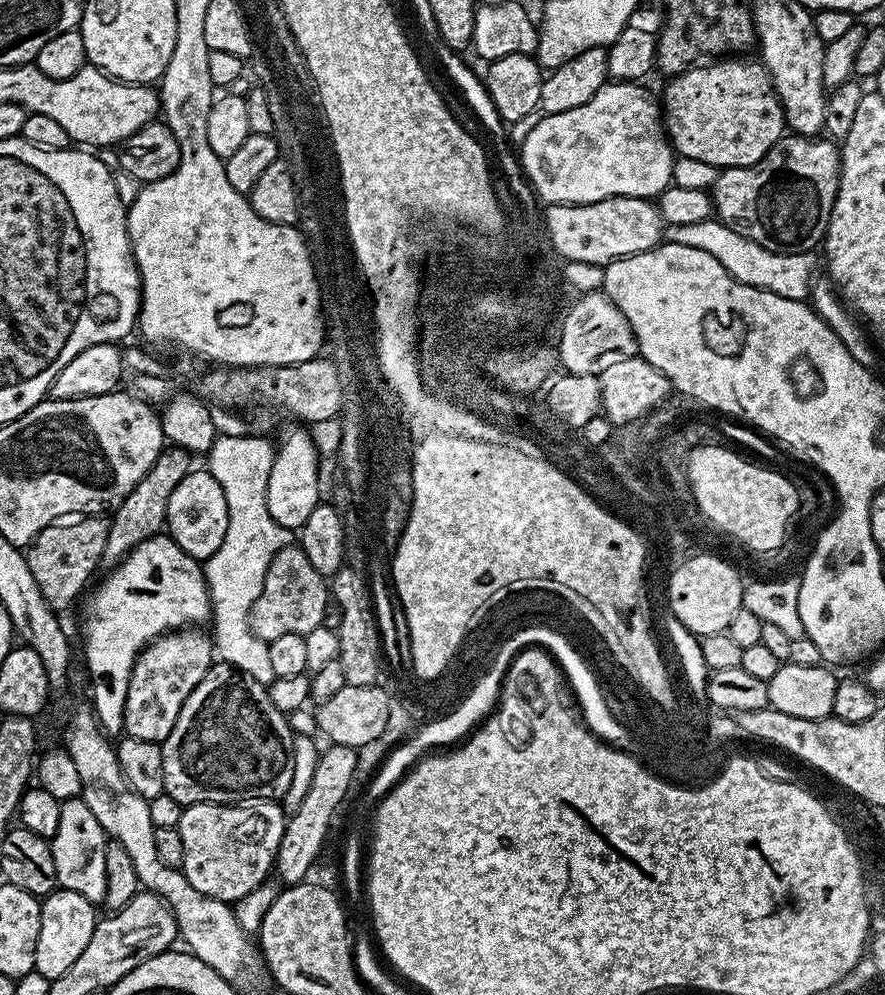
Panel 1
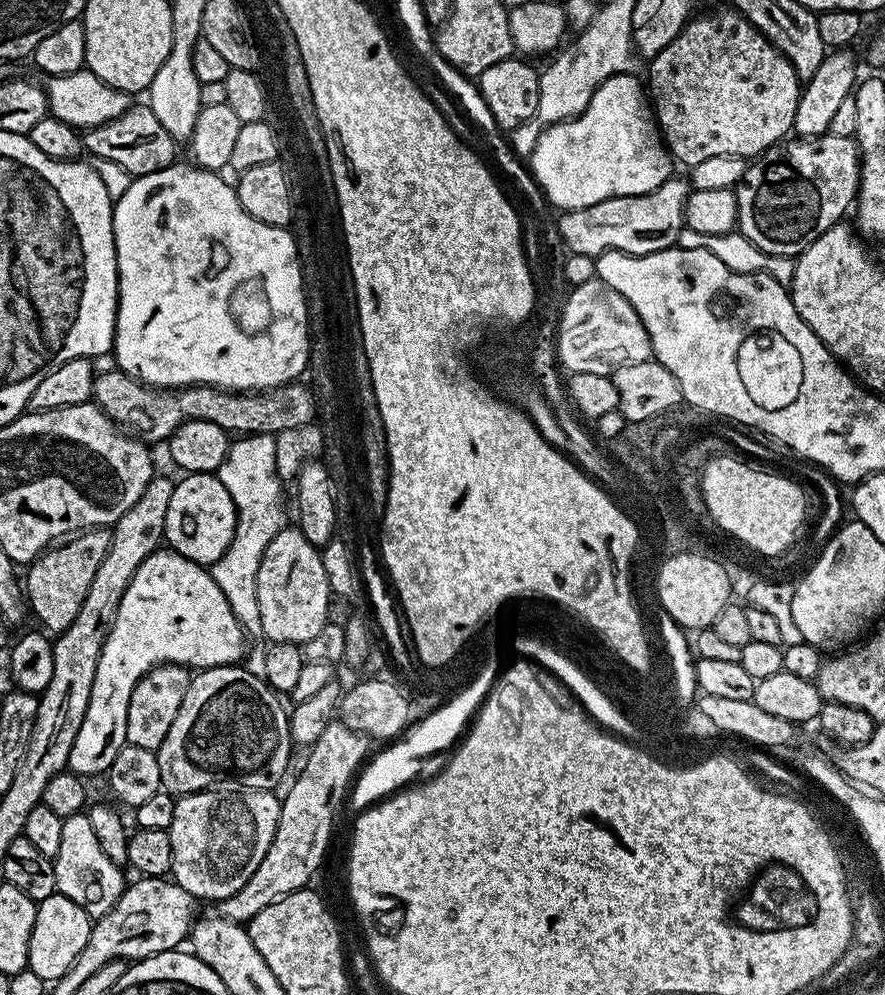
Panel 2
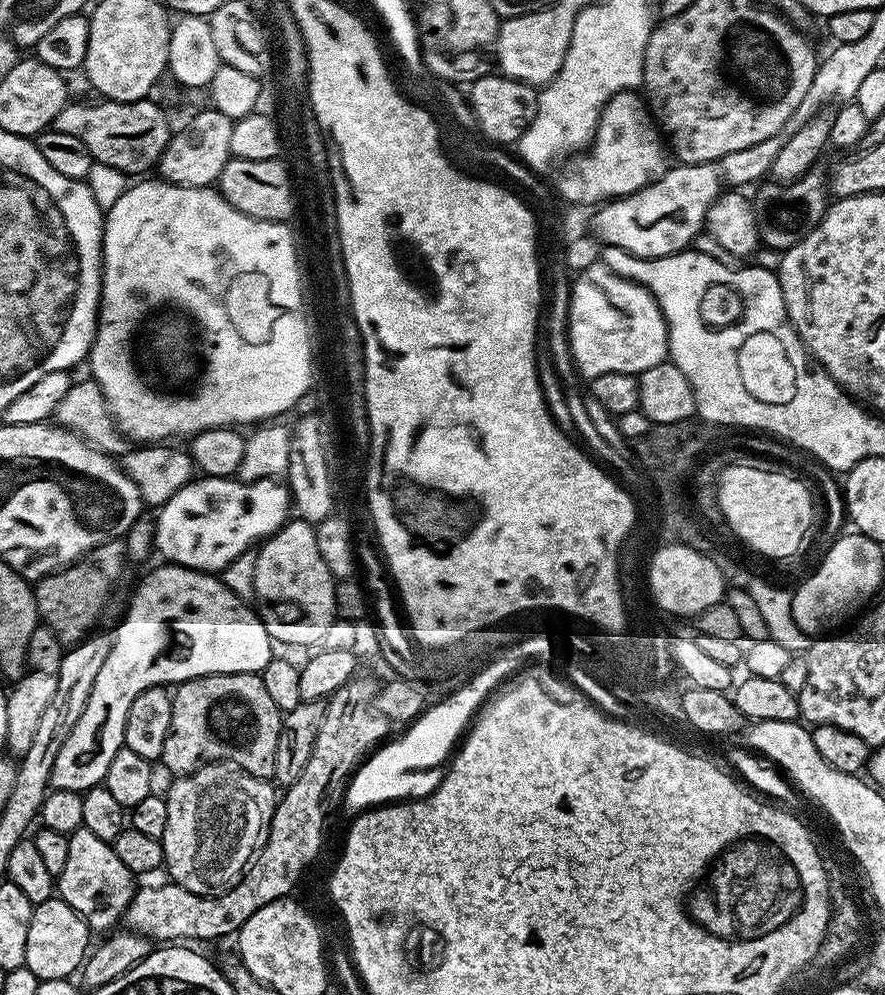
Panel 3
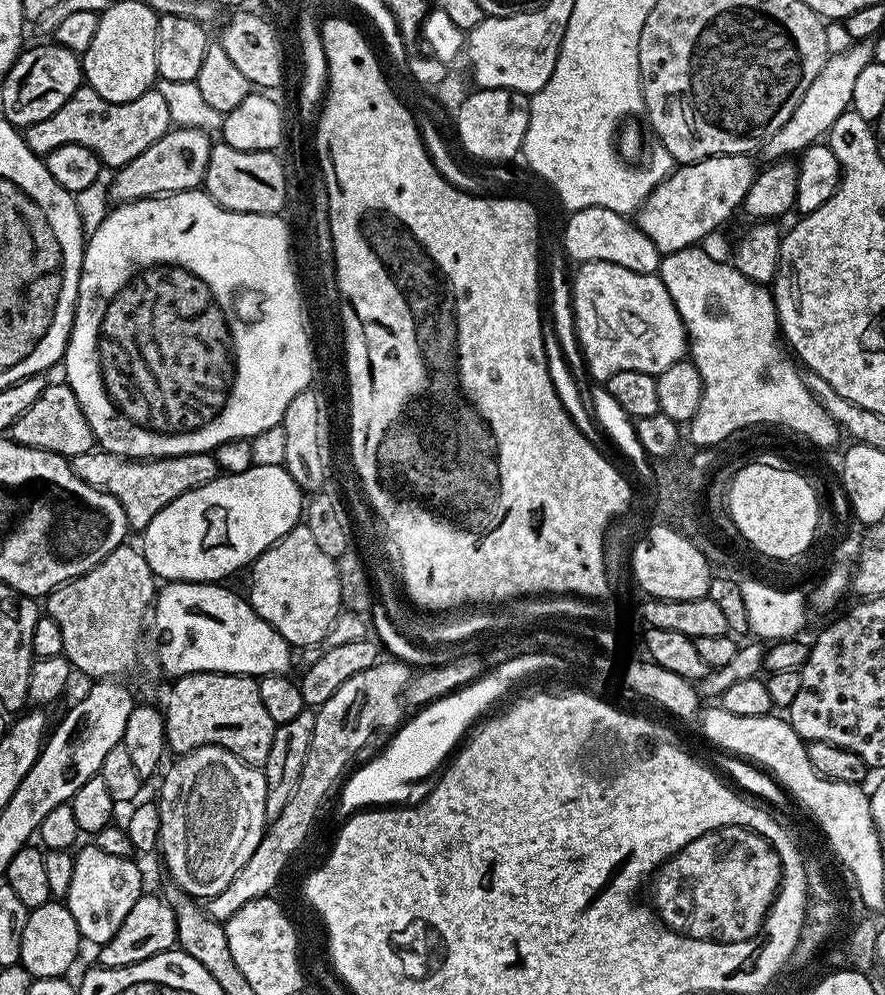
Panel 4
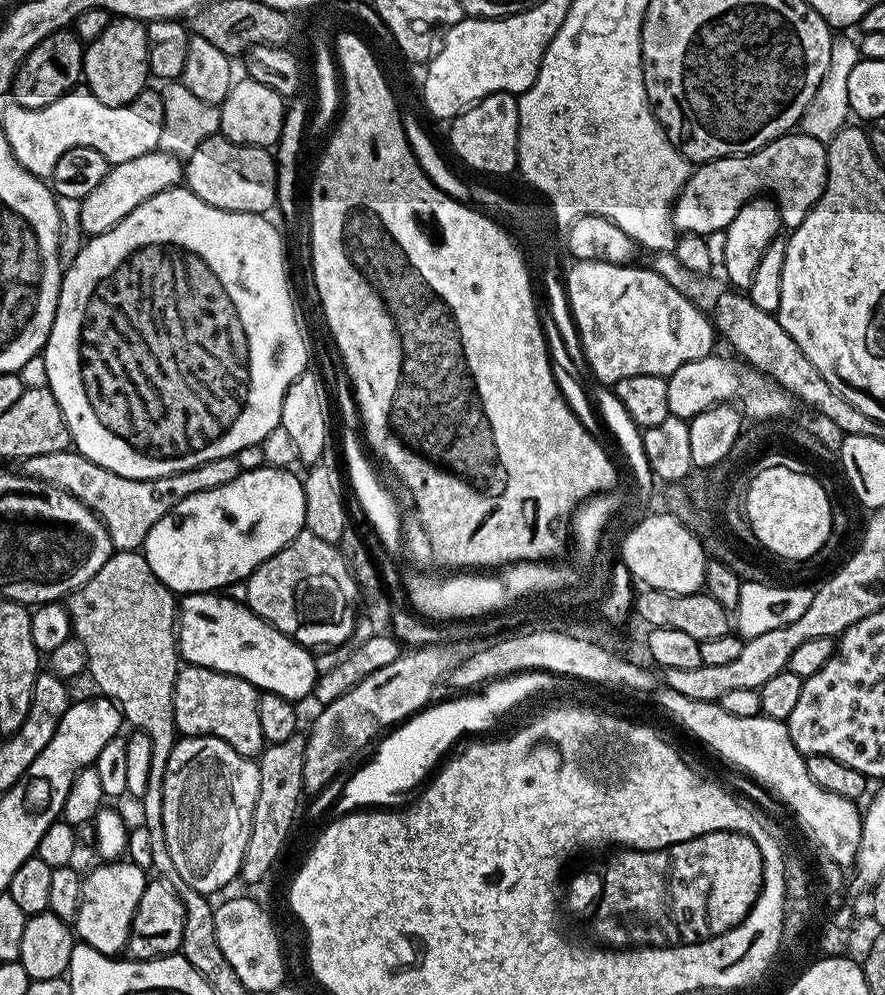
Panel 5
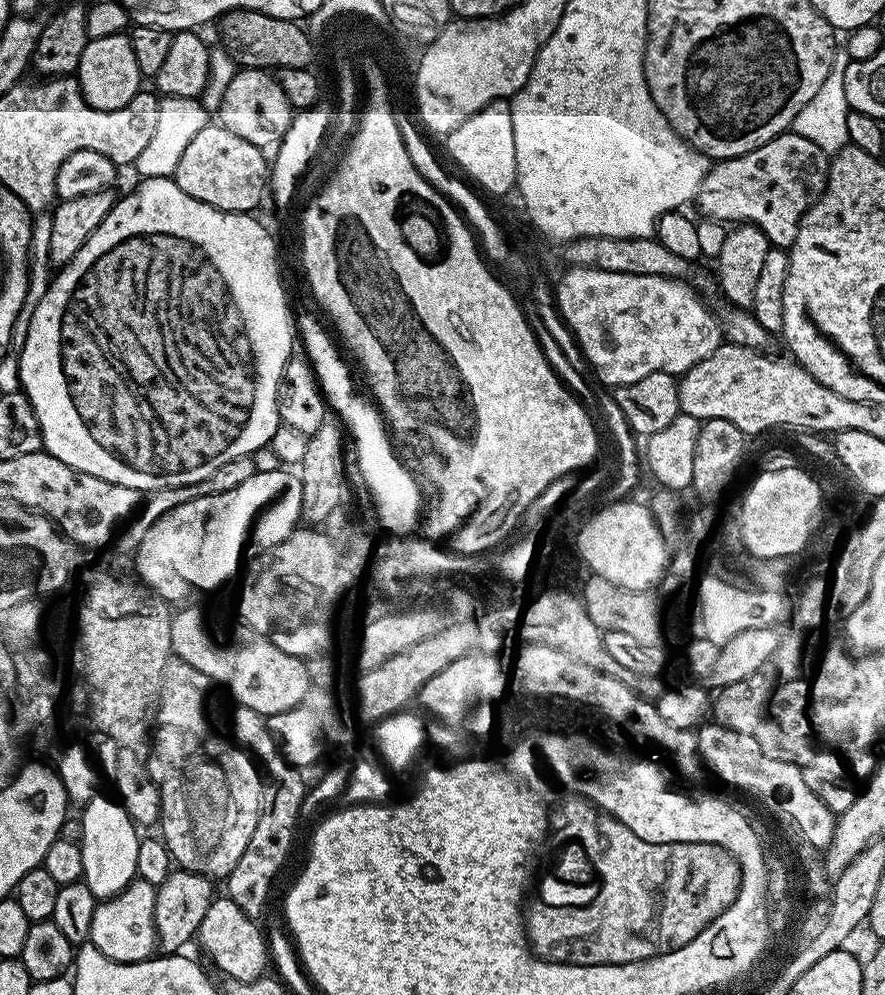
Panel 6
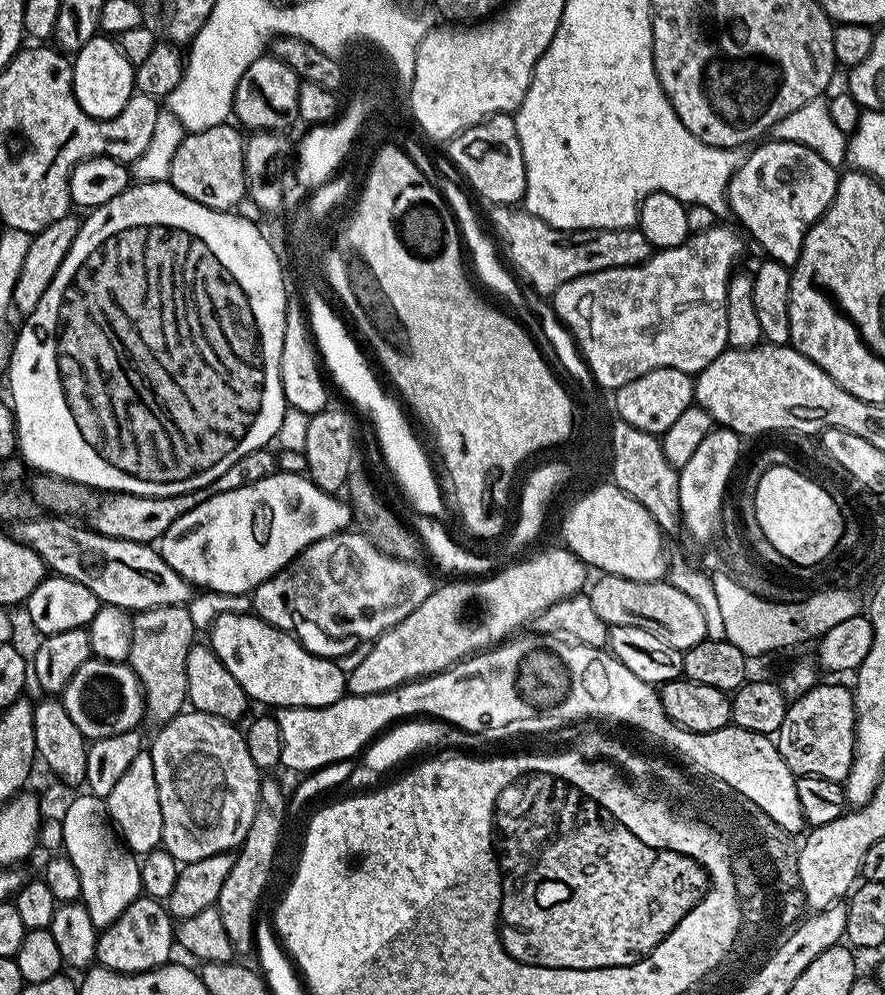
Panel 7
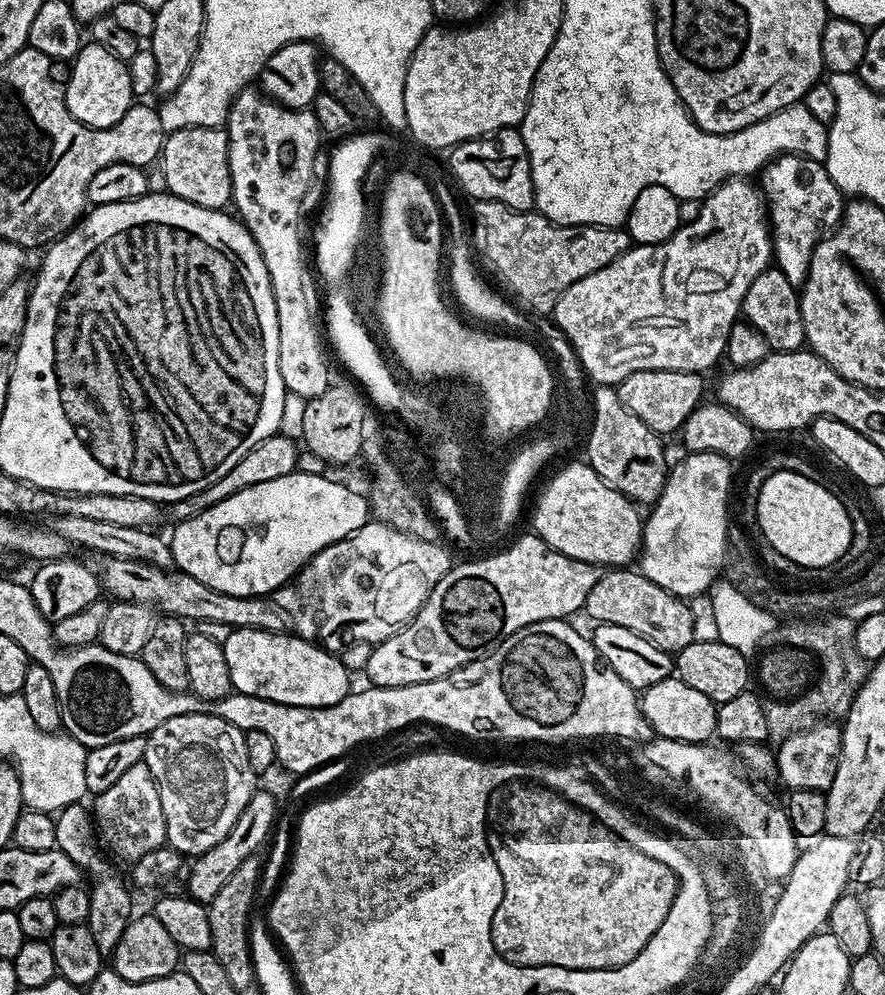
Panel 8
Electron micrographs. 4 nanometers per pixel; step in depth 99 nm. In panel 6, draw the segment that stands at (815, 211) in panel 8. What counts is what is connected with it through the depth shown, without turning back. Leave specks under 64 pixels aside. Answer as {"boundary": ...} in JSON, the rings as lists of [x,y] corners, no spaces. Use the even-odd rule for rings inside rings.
{"boundary":[[[791,130],[776,136],[770,142],[750,150],[745,156],[735,156],[729,160],[721,160],[709,167],[708,174],[695,203],[700,204],[705,217],[721,222],[743,222],[760,228],[762,234],[766,234],[769,245],[774,248],[791,249],[794,238],[798,234],[798,226],[802,218],[814,206],[814,202],[824,193],[828,184],[829,157],[810,138],[802,138]]]}

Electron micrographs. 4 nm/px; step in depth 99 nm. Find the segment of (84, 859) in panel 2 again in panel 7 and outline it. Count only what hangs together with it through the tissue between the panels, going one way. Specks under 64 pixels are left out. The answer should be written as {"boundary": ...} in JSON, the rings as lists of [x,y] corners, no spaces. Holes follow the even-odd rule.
{"boundary":[[[139,895],[126,906],[120,917],[96,938],[95,963],[115,972],[149,972],[162,968],[173,959],[174,921],[167,907],[159,900]]]}

